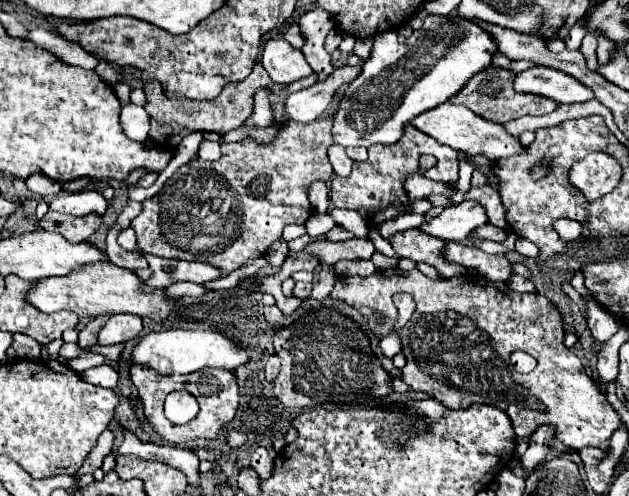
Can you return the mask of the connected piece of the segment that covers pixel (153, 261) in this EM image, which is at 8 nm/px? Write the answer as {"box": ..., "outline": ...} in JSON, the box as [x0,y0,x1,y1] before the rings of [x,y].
{"box":[143,255,221,293],"outline":[[[145,255],[145,259],[151,269],[151,279],[143,281],[143,289],[147,289],[147,293],[155,289],[165,289],[177,281],[207,283],[221,277],[217,267],[203,261],[177,261],[177,259],[163,259],[155,255]]]}

